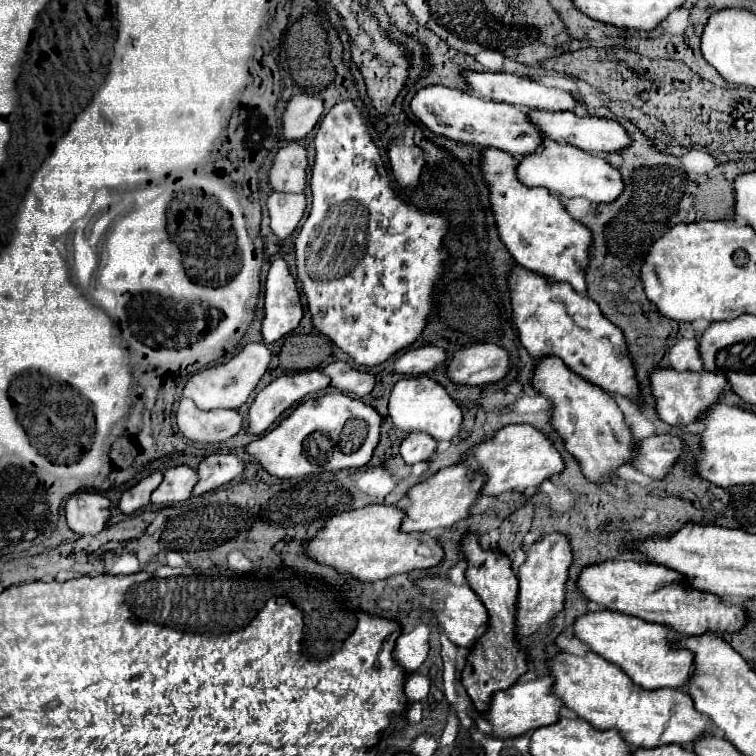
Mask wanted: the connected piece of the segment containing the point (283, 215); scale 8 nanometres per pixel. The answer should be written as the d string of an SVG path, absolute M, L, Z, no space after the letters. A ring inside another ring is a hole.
M273 191L267 199L267 211L271 219L271 229L279 239L287 239L299 225L305 211L305 195L277 193Z

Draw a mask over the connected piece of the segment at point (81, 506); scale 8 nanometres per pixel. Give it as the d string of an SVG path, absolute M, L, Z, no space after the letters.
M77 491L69 495L65 505L67 525L77 535L95 535L107 525L109 505L109 499L97 491Z

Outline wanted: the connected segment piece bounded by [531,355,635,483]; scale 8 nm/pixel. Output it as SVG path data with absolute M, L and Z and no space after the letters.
M541 355L535 359L533 389L553 403L549 413L549 423L563 439L565 449L579 461L581 471L587 479L601 483L605 475L611 475L613 469L627 463L633 457L635 439L629 433L627 423L623 421L623 413L617 407L615 399L603 391L601 387L589 383L581 375L567 369L567 365L555 355Z

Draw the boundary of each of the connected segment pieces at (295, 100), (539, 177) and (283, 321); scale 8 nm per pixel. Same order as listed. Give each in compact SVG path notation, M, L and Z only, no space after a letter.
M299 93L291 97L281 117L281 137L285 141L303 139L317 125L323 113L325 109L319 97L313 97L307 93Z
M541 139L541 145L529 153L521 155L515 171L517 179L527 187L543 187L553 195L563 197L585 197L591 203L609 203L617 199L617 193L623 189L619 171L609 165L603 157L577 149L573 145L561 145L553 139Z
M275 259L267 271L265 281L265 317L261 335L265 343L275 343L291 333L303 317L299 291L293 275L283 259Z

